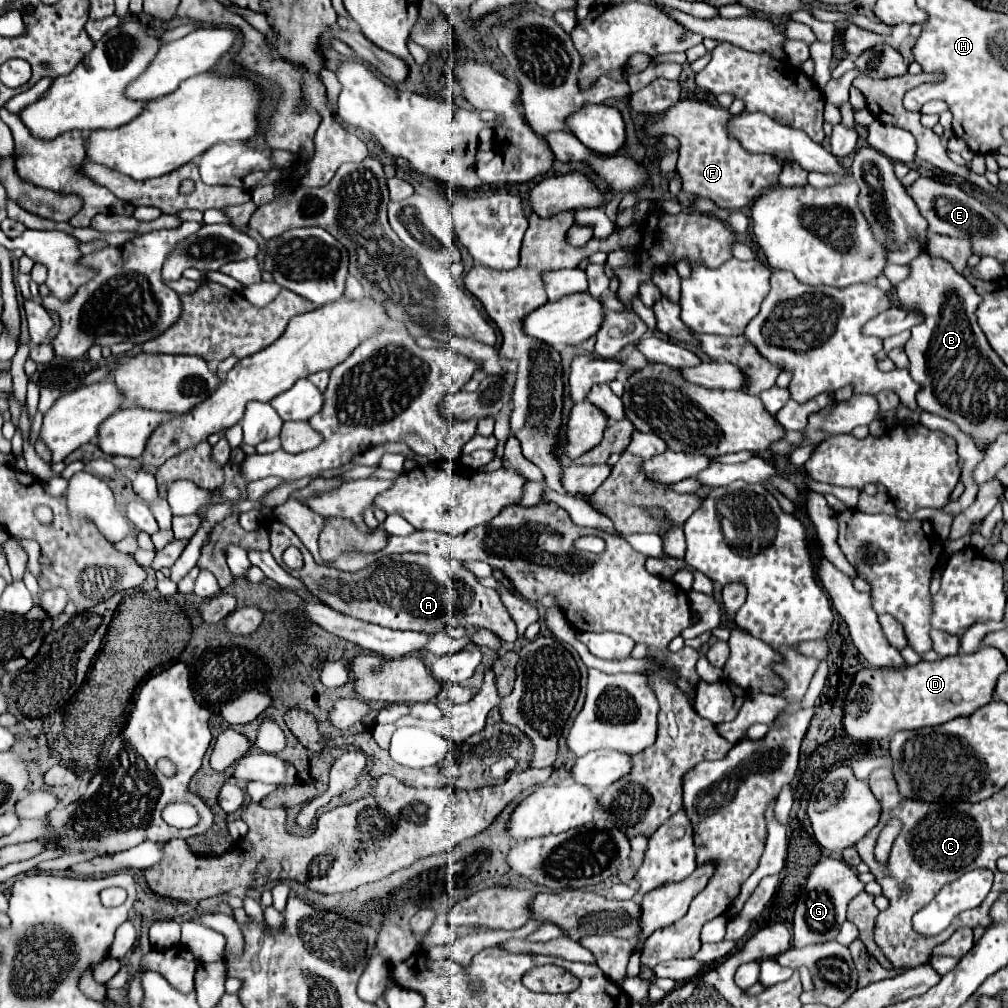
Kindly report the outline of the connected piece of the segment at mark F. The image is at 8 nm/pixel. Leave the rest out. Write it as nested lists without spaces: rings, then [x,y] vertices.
[[[679,99],[667,111],[649,115],[643,129],[647,135],[673,135],[679,139],[679,175],[683,179],[683,193],[703,195],[713,199],[723,209],[741,209],[753,203],[763,189],[777,185],[781,163],[771,155],[747,153],[735,139],[727,135],[727,121],[731,113],[721,107],[711,107],[697,99]]]

